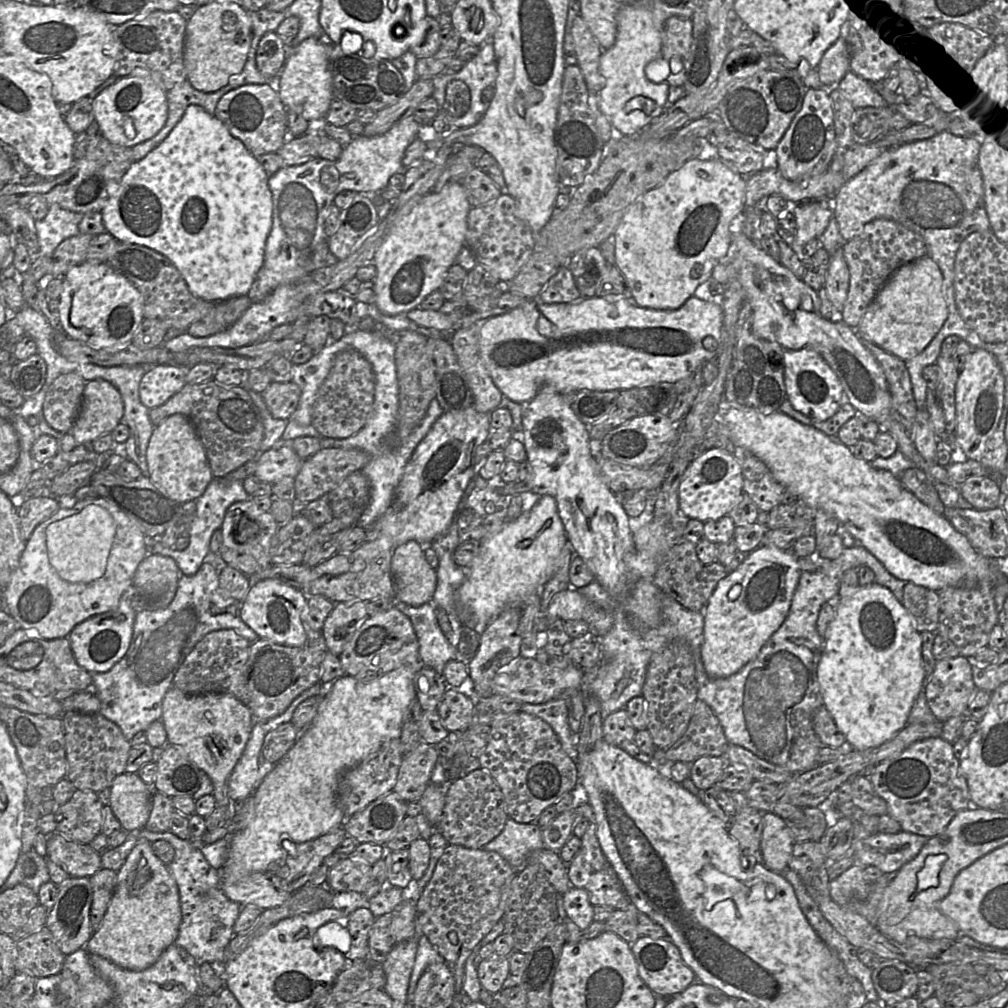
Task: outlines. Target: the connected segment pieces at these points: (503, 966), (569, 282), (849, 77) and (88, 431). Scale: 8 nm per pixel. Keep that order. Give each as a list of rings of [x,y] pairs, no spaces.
[[[495,952],[491,957],[483,959],[477,969],[482,987],[492,994],[497,994],[507,985],[510,976],[509,956]]]
[[[567,263],[563,264],[558,272],[550,278],[538,296],[538,299],[546,304],[572,303],[581,298],[582,296]]]
[[[849,70],[836,88],[851,102],[856,109],[865,107],[881,108],[888,106],[872,84]]]
[[[104,379],[87,381],[81,409],[70,433],[77,442],[89,445],[99,436],[111,433],[123,412],[122,397],[113,384]]]

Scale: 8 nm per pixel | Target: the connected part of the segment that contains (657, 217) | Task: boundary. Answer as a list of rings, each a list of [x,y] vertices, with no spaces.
[[[693,158],[686,161],[679,169],[669,174],[662,184],[639,196],[628,206],[612,238],[615,246],[615,266],[625,277],[628,295],[636,305],[643,308],[658,310],[678,309],[694,294],[696,288],[700,284],[712,277],[711,273],[713,268],[726,256],[731,244],[731,223],[745,210],[745,188],[746,176],[732,171],[720,159],[703,161]]]

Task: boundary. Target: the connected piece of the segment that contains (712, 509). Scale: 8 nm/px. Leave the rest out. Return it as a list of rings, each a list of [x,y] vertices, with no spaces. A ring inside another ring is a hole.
[[[711,447],[695,457],[679,485],[679,508],[688,519],[715,521],[727,515],[743,493],[742,469],[736,458],[719,448]]]

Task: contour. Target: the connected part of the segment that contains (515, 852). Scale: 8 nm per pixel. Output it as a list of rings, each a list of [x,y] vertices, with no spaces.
[[[508,817],[502,832],[482,847],[486,851],[493,851],[501,855],[517,872],[527,866],[527,856],[536,849],[544,848],[542,832],[536,822],[518,823]]]

